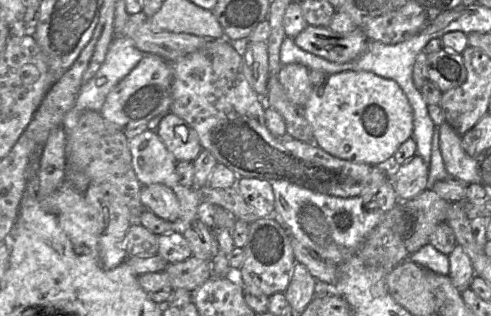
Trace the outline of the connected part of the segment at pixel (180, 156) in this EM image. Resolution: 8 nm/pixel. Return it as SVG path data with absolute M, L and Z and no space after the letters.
M171 112L162 117L155 131L177 162L193 162L203 149L195 130Z

